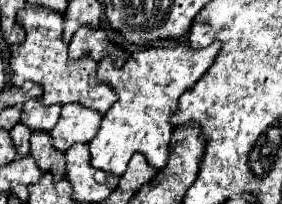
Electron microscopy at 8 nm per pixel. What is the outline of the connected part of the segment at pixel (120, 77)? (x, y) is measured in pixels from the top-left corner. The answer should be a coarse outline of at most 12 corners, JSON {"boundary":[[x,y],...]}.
{"boundary":[[186,40],[112,56],[98,76],[118,100],[90,142],[92,166],[122,176],[142,152],[164,168],[178,98],[222,44]]}

